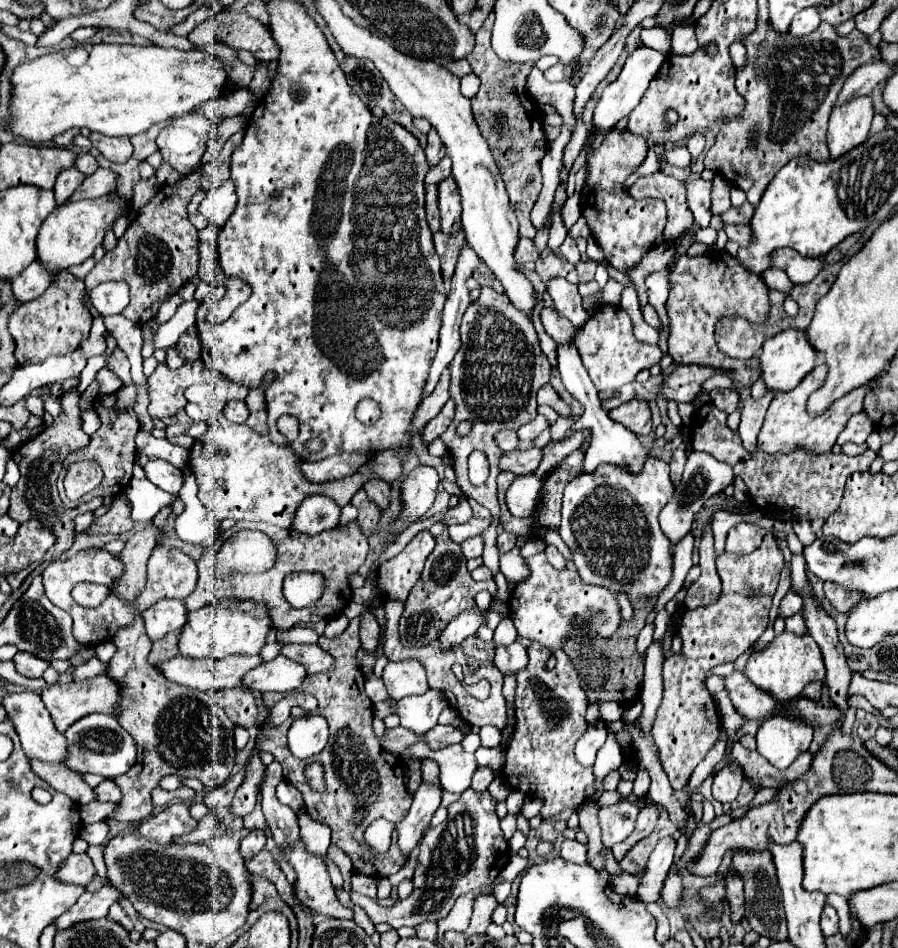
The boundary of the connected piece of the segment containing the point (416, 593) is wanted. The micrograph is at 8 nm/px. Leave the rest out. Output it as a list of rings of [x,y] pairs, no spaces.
[[[447,532],[439,534],[439,536],[437,536],[437,546],[435,546],[435,550],[429,554],[429,558],[427,558],[427,562],[425,562],[425,570],[423,570],[423,574],[421,574],[421,578],[419,578],[419,584],[415,584],[415,588],[411,590],[411,596],[409,596],[407,602],[405,602],[405,610],[403,610],[401,624],[399,624],[399,634],[401,634],[401,644],[403,644],[403,646],[417,646],[417,648],[419,648],[419,646],[425,646],[425,644],[433,642],[433,640],[437,638],[437,630],[443,628],[443,626],[447,626],[447,622],[451,622],[451,618],[455,618],[459,612],[469,610],[469,608],[479,610],[479,608],[475,606],[473,596],[475,596],[479,590],[487,590],[487,588],[489,588],[489,582],[475,582],[475,580],[471,578],[471,572],[467,570],[465,562],[467,562],[467,560],[465,560],[465,556],[463,556],[463,552],[461,552],[461,546],[455,544],[455,542],[449,538]]]

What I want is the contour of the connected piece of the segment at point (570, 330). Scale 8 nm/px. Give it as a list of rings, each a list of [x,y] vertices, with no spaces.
[[[543,306],[541,308],[541,322],[543,322],[543,326],[545,326],[545,332],[555,340],[555,342],[559,342],[559,340],[575,340],[575,332],[577,332],[577,328],[563,316],[563,314],[559,314],[555,308],[551,308],[551,306]]]

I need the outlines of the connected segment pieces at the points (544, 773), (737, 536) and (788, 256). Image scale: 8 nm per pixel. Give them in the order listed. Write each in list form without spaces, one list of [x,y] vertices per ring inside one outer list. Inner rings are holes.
[[[531,642],[527,654],[529,664],[517,674],[515,730],[507,746],[503,776],[511,788],[541,796],[541,816],[551,818],[567,808],[579,808],[583,804],[585,788],[595,782],[593,770],[581,766],[573,754],[575,742],[587,730],[587,700],[579,674],[563,650],[549,650],[537,642]],[[551,656],[555,658],[555,666],[547,668],[547,660]]]
[[[741,522],[729,530],[725,550],[733,554],[749,554],[761,546],[763,536],[765,536],[763,528],[749,522]]]
[[[783,248],[783,252],[775,252],[775,260],[771,260],[773,268],[783,270],[793,284],[807,284],[811,282],[823,268],[819,258],[805,258],[791,248]]]

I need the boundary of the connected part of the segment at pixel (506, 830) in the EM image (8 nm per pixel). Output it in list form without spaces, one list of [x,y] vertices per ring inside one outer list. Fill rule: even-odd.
[[[507,814],[505,818],[499,820],[499,824],[501,824],[501,830],[503,830],[503,834],[505,834],[507,840],[509,840],[509,838],[515,834],[515,830],[517,830],[517,826],[515,826],[515,814]]]

